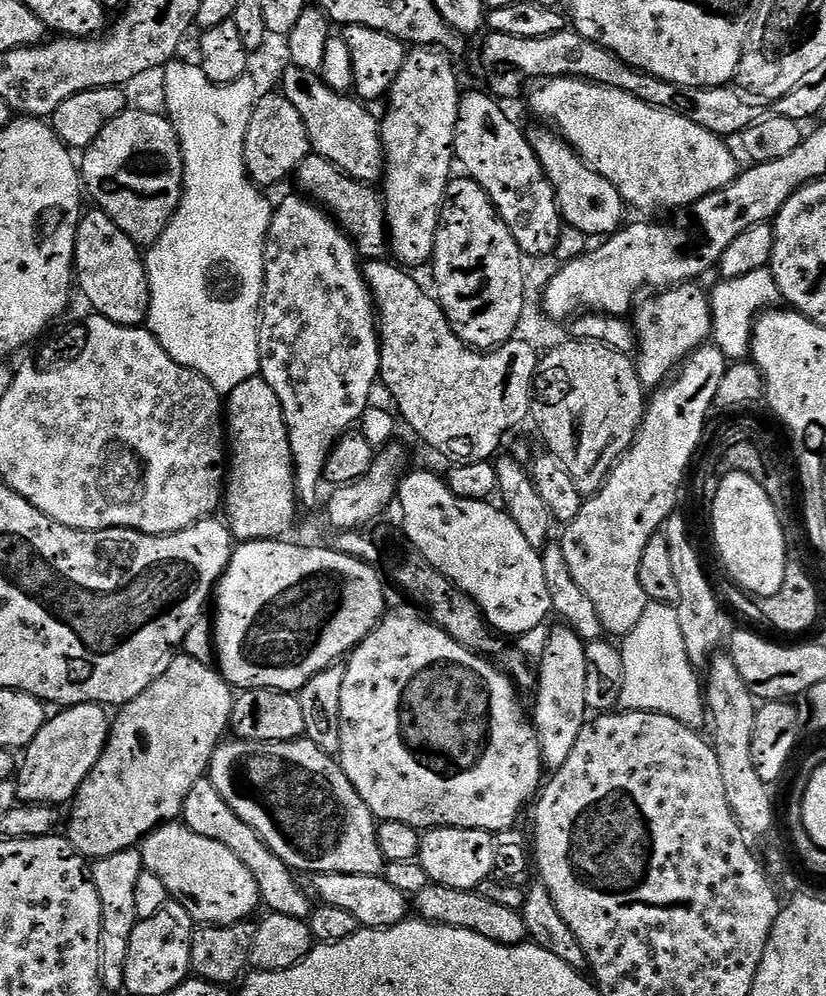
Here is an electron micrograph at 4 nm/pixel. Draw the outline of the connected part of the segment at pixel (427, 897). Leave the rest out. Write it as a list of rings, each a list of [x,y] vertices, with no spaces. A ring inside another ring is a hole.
[[[429,883],[428,888],[414,898],[414,908],[415,911],[416,908],[420,911],[417,912],[419,919],[427,923],[470,930],[474,934],[482,934],[482,938],[490,938],[490,942],[522,944],[528,936],[523,915],[519,911],[500,906],[476,890],[447,888],[441,884]]]

